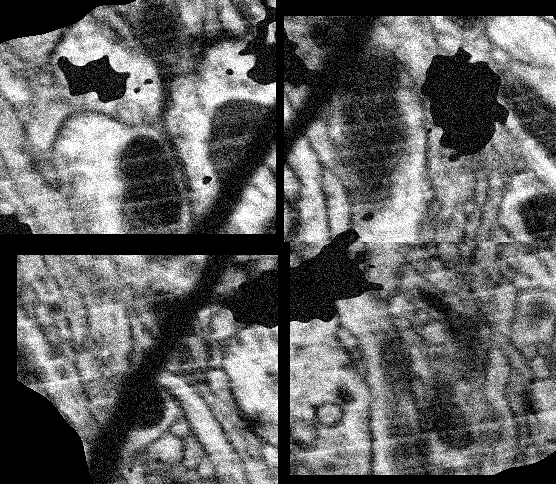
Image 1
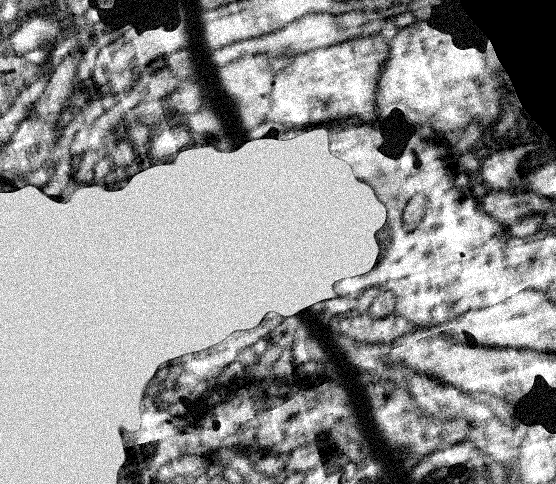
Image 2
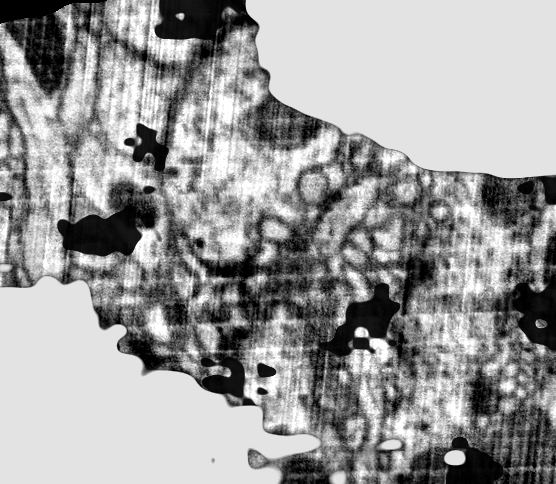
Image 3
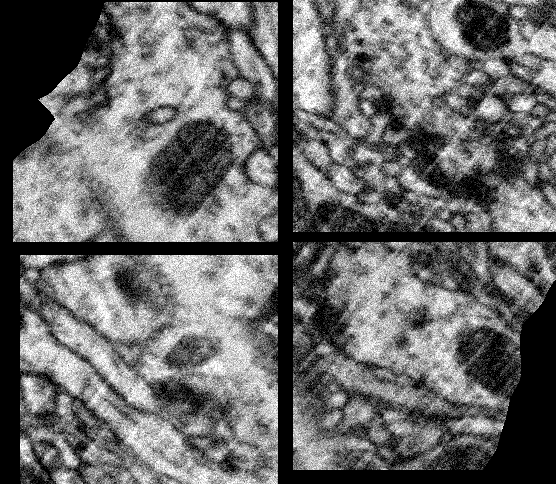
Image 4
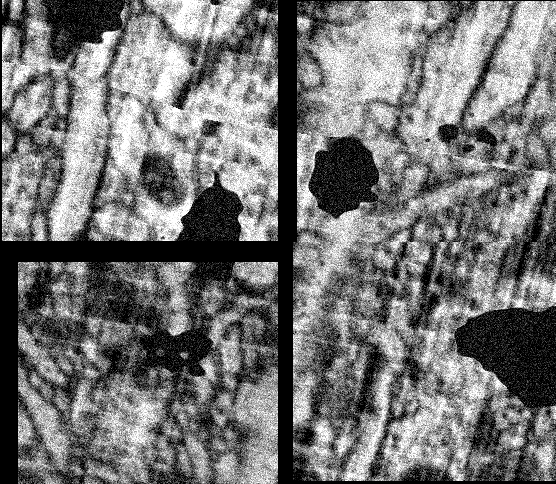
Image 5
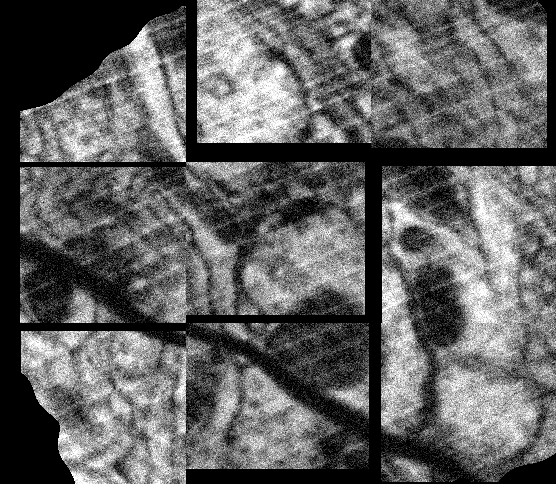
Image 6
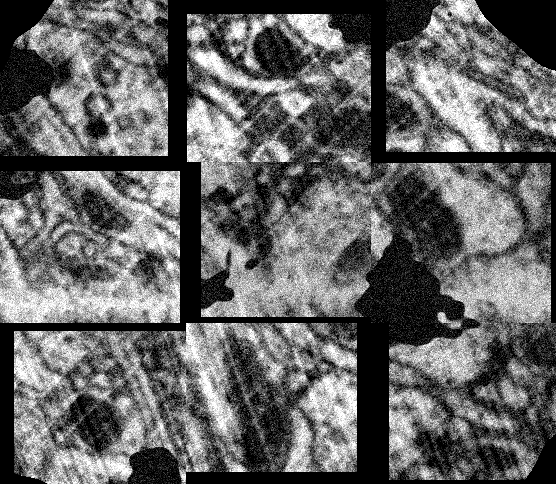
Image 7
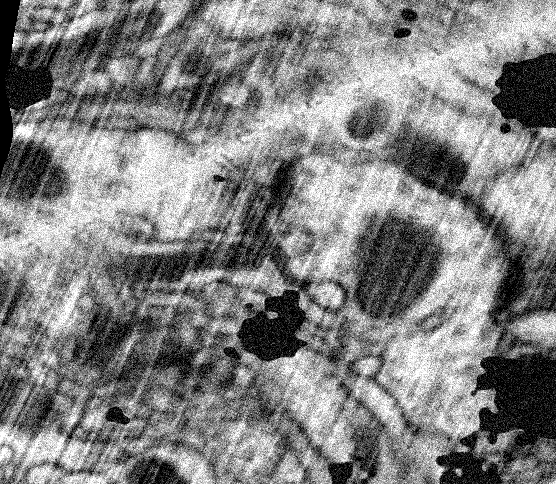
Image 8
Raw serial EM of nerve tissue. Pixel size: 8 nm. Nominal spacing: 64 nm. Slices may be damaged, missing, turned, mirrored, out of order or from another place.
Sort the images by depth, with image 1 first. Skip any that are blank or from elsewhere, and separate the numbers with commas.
1, 7, 6, 8, 4, 2, 3, 5

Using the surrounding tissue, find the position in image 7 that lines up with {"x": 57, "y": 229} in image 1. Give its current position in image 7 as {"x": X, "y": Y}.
{"x": 495, "y": 116}

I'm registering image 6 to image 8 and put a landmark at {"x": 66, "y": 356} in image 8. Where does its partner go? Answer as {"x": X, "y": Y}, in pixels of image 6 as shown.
{"x": 51, "y": 183}

